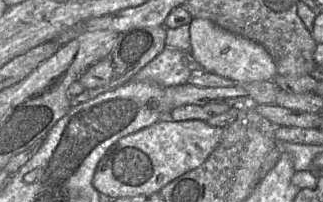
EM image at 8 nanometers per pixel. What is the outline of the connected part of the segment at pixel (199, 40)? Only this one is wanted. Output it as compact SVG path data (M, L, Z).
M193 18L189 24L190 54L203 70L235 81L237 84L271 81L277 75L276 65L268 51L260 44L231 33L212 21Z

